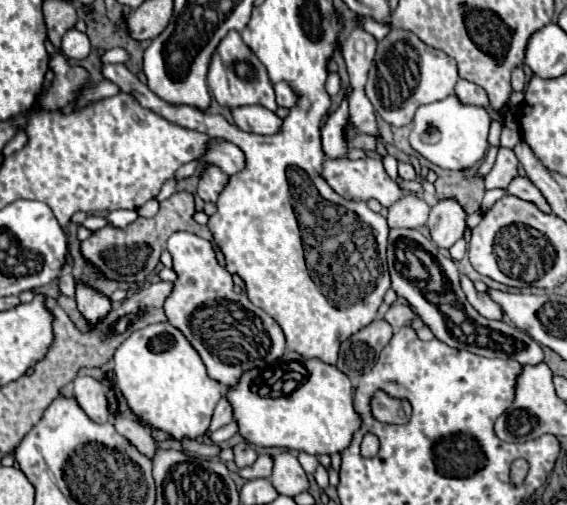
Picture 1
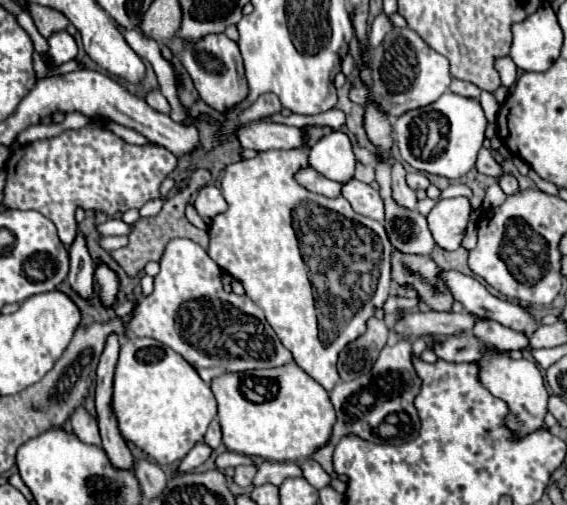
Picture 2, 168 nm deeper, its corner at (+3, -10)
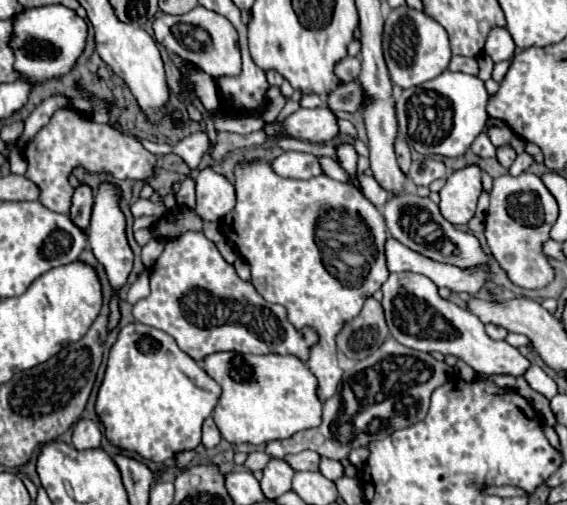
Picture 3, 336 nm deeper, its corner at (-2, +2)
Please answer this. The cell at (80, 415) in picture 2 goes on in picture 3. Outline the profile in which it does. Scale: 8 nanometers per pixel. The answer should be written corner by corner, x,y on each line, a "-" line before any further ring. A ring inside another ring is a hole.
82,418
76,426
74,426
74,434
72,434
72,444
74,448
86,450
86,448
98,448
102,440
102,432
100,426
94,420

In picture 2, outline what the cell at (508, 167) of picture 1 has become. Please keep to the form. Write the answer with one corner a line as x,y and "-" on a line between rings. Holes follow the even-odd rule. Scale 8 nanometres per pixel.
481,148
479,156
477,156
475,168
477,168
481,174
485,174
485,176
493,176
493,178
499,178
499,176
501,176
501,164
493,158
491,150
487,150
487,148

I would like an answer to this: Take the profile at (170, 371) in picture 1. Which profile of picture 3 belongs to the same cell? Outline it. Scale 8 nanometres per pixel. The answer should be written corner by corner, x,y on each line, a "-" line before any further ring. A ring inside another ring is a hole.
134,322
120,330
110,350
96,412
110,442
160,464
178,452
198,448
202,422
212,416
220,394
218,382
182,352
172,336

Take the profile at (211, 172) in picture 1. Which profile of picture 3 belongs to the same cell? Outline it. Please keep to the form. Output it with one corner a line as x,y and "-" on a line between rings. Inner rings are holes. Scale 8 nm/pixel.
204,168
196,176
196,212
204,220
218,222
234,208
234,186
212,168

